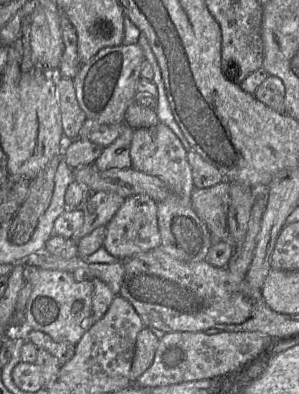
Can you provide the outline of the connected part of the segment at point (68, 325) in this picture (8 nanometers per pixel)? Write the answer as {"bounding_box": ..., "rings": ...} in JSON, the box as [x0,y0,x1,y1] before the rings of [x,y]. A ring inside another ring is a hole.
{"bounding_box":[23,268,115,345],"rings":[[[24,268],[24,277],[30,280],[32,290],[27,301],[23,325],[28,330],[39,330],[48,334],[56,342],[76,345],[104,316],[115,297],[110,287],[96,277],[77,280],[73,273],[39,268]],[[77,301],[83,304],[80,311],[74,310]]]}

